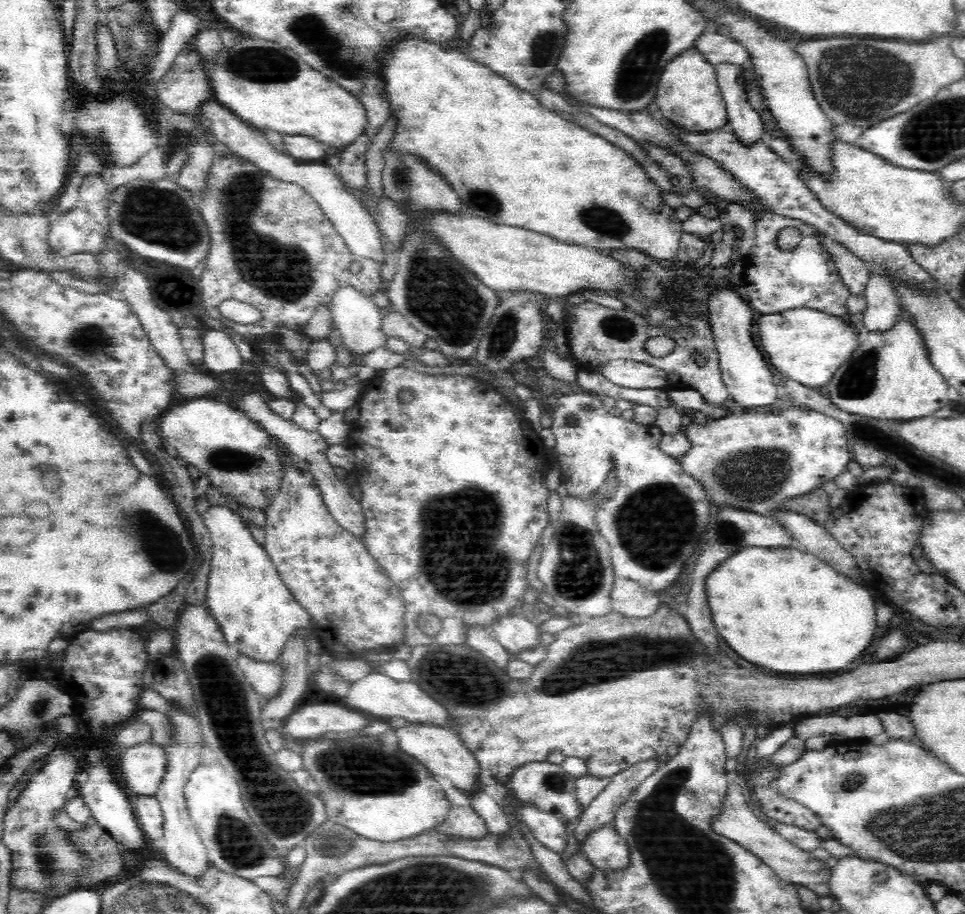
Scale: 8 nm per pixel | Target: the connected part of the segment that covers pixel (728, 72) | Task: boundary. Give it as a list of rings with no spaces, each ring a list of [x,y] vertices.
[[[720,63],[715,66],[718,88],[727,108],[728,128],[744,145],[749,145],[761,140],[765,124],[747,101],[742,72],[742,65]]]

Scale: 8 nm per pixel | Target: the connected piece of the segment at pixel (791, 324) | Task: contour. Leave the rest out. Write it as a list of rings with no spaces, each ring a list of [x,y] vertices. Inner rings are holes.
[[[790,309],[783,313],[761,313],[758,338],[768,362],[780,374],[804,386],[825,386],[844,362],[858,349],[861,336],[848,320],[816,309]]]

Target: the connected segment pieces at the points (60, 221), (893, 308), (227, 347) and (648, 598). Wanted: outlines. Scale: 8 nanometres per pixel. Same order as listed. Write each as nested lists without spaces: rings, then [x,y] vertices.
[[[72,209],[53,219],[48,242],[51,254],[70,257],[90,253],[102,253],[102,240],[106,228],[100,226],[96,218],[84,209]]]
[[[882,270],[876,273],[870,272],[863,295],[867,300],[867,306],[862,312],[864,331],[884,333],[890,330],[898,322],[901,311],[900,297],[896,296],[896,289],[893,288],[892,281],[888,280],[888,276],[884,276]]]
[[[206,329],[203,337],[203,364],[206,372],[230,372],[242,369],[244,360],[236,344],[224,331]]]
[[[616,578],[611,590],[613,610],[628,618],[646,618],[660,606],[658,596],[636,581]]]

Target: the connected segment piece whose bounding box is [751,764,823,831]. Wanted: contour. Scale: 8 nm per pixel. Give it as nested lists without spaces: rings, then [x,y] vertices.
[[[774,764],[752,778],[752,786],[759,802],[754,806],[761,816],[772,818],[802,830],[815,831],[823,822],[814,810],[777,793],[775,780],[782,775],[786,764]]]

